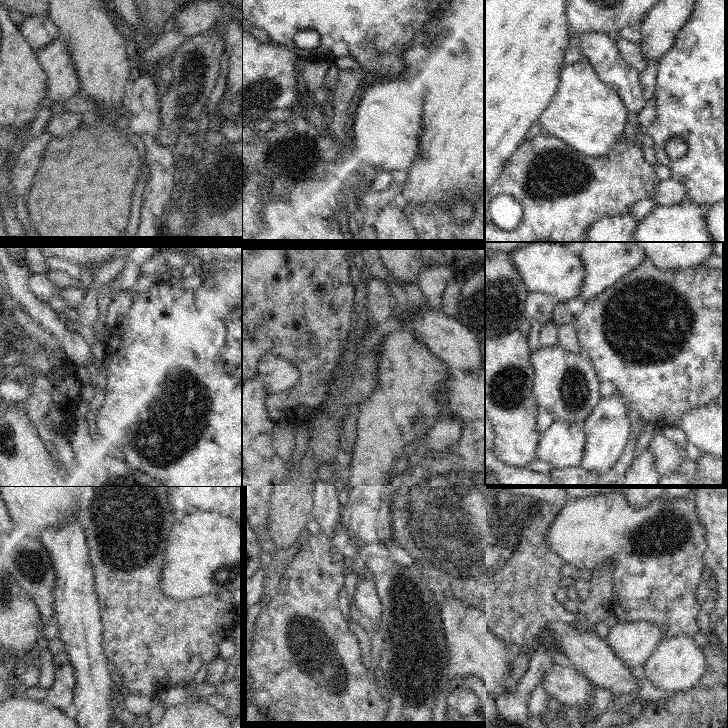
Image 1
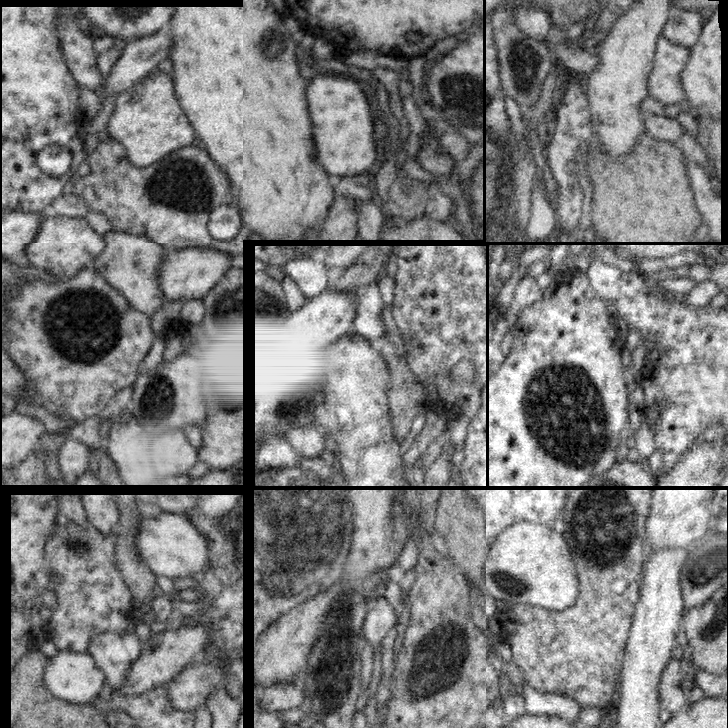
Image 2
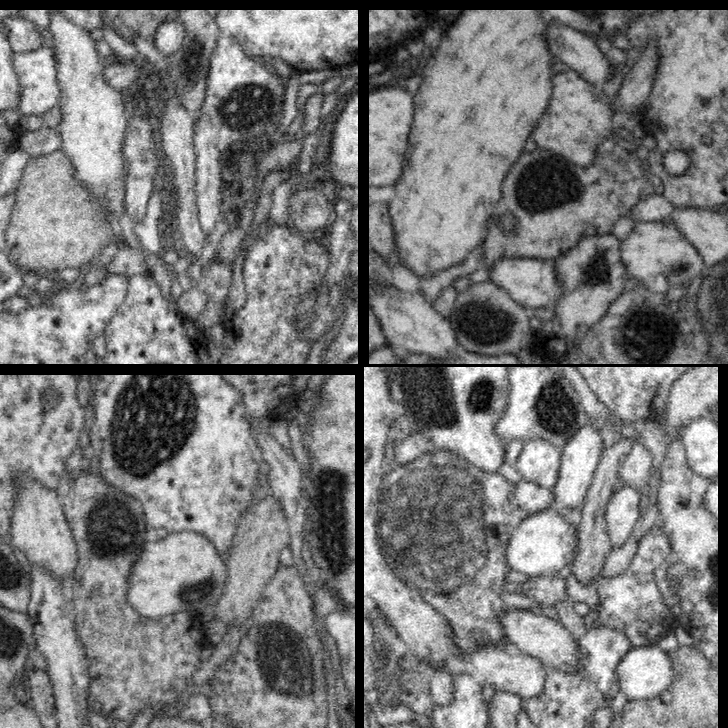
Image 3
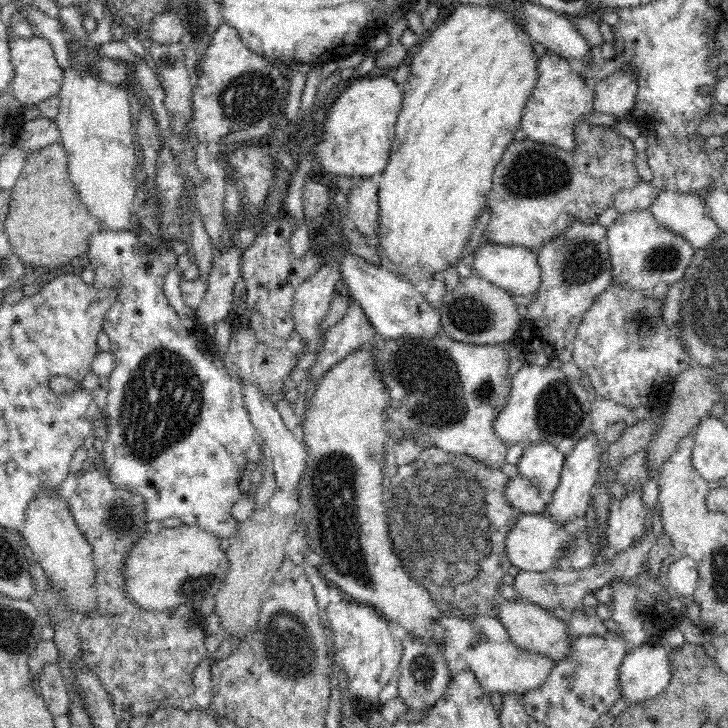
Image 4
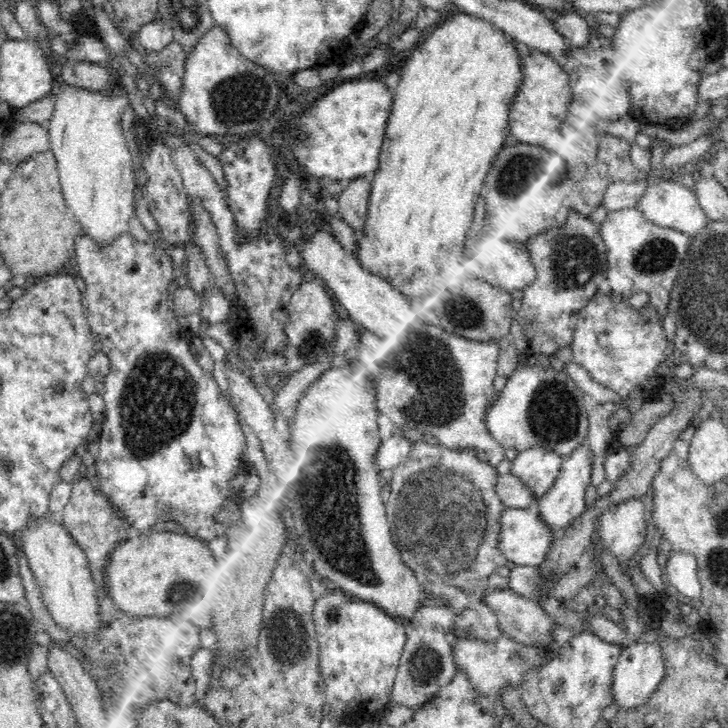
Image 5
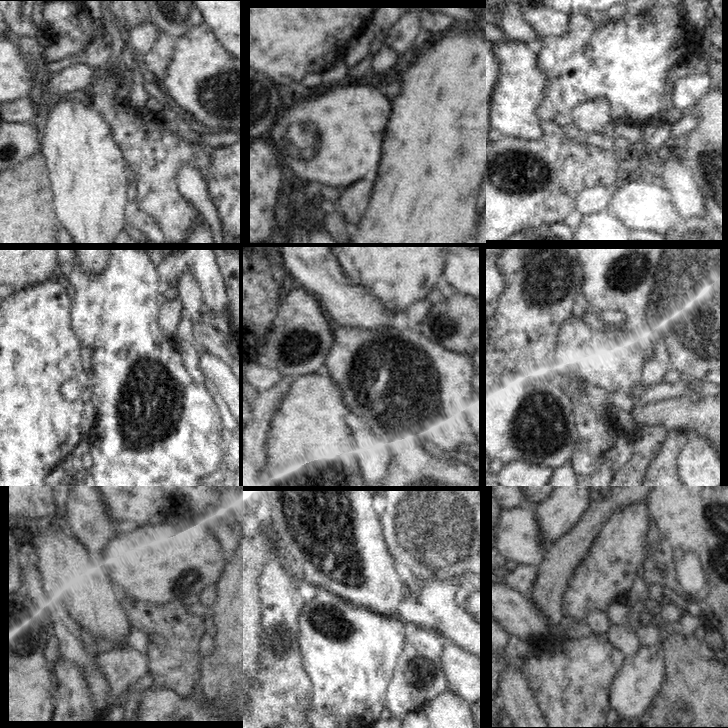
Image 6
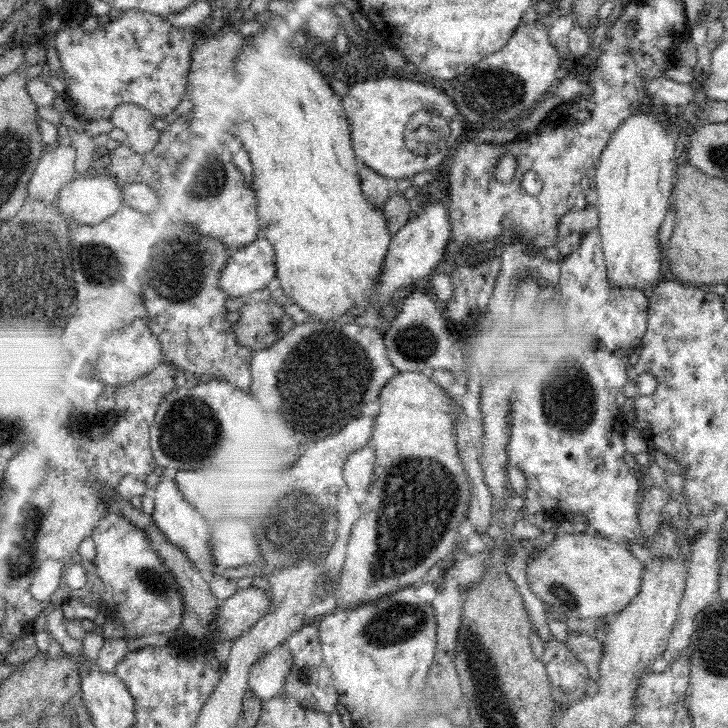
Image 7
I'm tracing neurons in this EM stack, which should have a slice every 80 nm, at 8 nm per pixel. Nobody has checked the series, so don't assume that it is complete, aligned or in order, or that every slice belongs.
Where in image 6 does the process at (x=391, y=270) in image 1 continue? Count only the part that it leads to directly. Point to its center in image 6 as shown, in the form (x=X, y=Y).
(x=355, y=199)

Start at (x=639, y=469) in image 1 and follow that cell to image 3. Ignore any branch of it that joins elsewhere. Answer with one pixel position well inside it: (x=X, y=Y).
(x=622, y=515)

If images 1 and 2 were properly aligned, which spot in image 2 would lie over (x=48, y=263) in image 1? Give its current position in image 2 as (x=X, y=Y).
(x=676, y=255)

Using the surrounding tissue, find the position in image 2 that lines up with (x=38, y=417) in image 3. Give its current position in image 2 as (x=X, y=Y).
(x=682, y=409)

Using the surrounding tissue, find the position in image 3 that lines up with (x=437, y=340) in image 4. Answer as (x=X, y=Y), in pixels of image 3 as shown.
(x=442, y=350)

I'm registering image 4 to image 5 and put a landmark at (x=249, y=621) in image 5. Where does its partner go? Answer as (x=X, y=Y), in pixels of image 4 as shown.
(x=246, y=625)

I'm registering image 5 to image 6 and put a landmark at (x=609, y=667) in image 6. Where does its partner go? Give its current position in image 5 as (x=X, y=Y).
(x=601, y=667)

